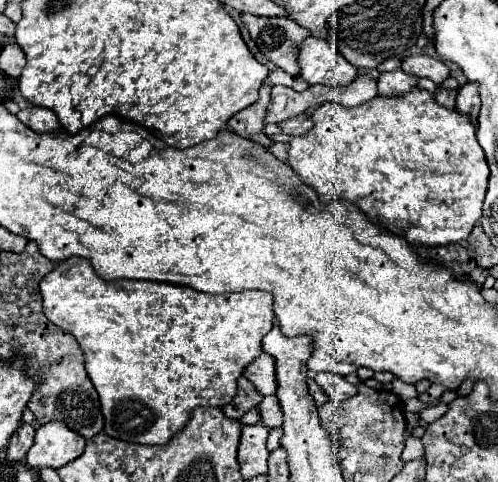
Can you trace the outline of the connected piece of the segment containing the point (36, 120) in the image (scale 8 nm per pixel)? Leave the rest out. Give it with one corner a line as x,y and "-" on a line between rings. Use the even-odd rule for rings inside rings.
28,107
28,109
22,109
18,113
18,119
28,125
30,129
34,129
36,133
54,133
56,129
60,129
60,123
56,119
56,115
50,111
50,109
44,109
44,107

